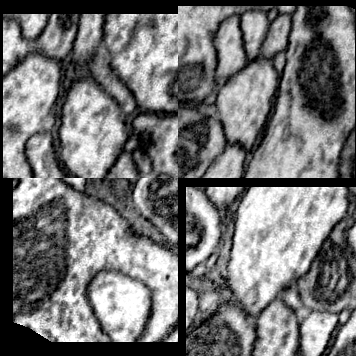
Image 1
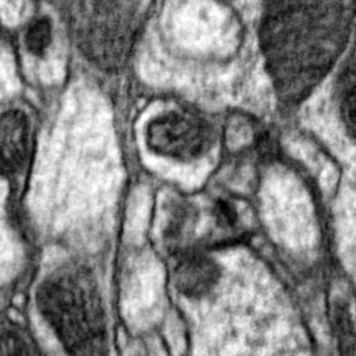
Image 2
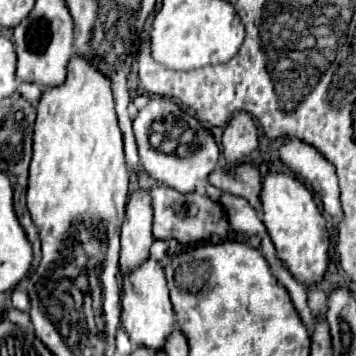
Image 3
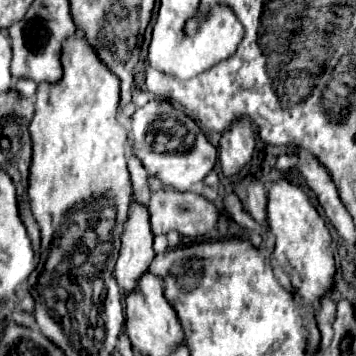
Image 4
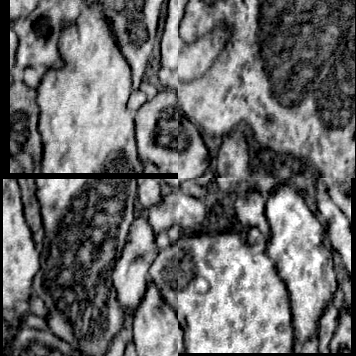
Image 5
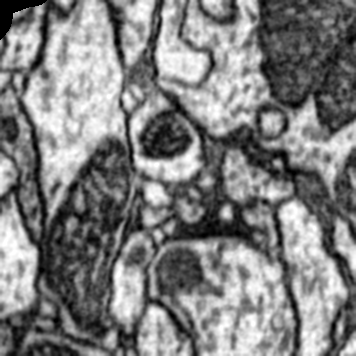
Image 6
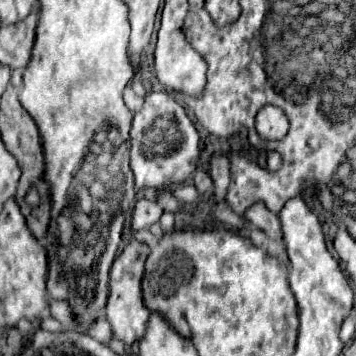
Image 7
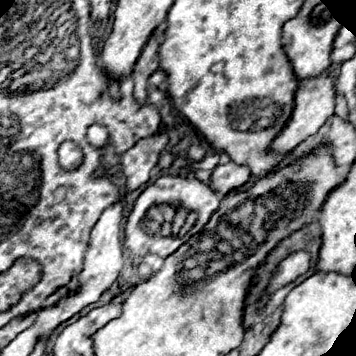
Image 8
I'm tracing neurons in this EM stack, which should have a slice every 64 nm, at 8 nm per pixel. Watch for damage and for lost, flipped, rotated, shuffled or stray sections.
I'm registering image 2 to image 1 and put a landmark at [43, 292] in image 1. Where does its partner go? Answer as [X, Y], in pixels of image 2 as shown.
[277, 10]

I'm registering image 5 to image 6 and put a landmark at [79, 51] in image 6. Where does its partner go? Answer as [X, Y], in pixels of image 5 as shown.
[88, 45]

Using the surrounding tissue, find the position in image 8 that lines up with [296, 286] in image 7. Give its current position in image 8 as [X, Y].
[162, 19]

